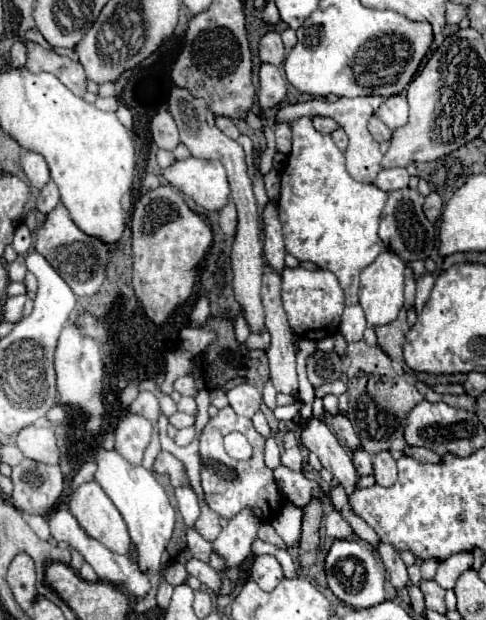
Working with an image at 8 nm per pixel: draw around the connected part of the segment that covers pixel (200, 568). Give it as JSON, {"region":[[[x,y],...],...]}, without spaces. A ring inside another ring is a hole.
{"region":[[[192,558],[192,560],[188,560],[188,562],[186,562],[186,570],[188,570],[188,574],[192,574],[192,576],[200,578],[200,582],[204,582],[204,584],[206,584],[206,586],[216,594],[216,596],[220,596],[222,580],[220,580],[218,572],[216,572],[216,570],[212,570],[206,562]]]}

